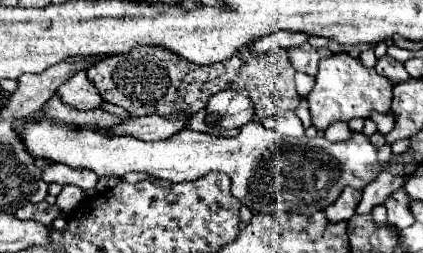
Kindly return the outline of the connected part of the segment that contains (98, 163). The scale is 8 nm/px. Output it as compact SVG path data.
M36 121L36 123L26 123L24 129L20 131L20 137L26 145L26 149L30 149L30 153L36 159L48 159L52 163L66 163L70 167L82 167L82 169L92 169L94 173L98 173L100 177L104 175L126 175L132 171L146 171L154 177L160 179L168 179L168 181L194 181L200 179L204 175L208 175L210 171L218 171L218 173L226 173L232 179L232 195L244 203L246 207L250 207L254 213L272 213L272 211L288 211L288 213L302 213L302 215L310 215L314 211L324 209L326 205L330 205L330 201L334 201L334 197L338 197L338 193L350 185L354 189L364 189L368 183L372 183L380 171L392 163L398 163L402 159L402 155L392 155L390 161L382 163L378 159L378 149L368 141L368 137L360 131L352 131L350 139L340 141L340 143L332 143L326 141L324 137L316 137L310 141L304 141L302 145L288 145L282 143L278 145L278 131L274 129L266 129L262 123L246 123L238 129L238 135L214 135L214 133L196 133L190 129L182 129L178 133L174 133L168 139L162 141L140 141L128 135L102 135L98 133L98 127L68 127L68 125L58 125L58 123L50 123L50 121Z

